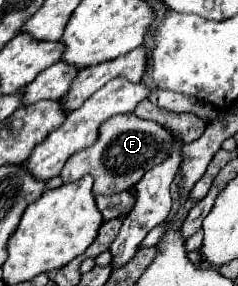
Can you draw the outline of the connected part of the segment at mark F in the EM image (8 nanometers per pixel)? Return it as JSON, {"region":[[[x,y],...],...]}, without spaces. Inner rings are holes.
{"region":[[[135,113],[115,115],[99,129],[99,139],[93,147],[75,153],[61,171],[63,183],[81,179],[83,175],[93,175],[93,193],[95,195],[113,195],[119,191],[131,189],[139,179],[163,159],[167,159],[181,139],[165,125],[157,121],[139,119]]]}

